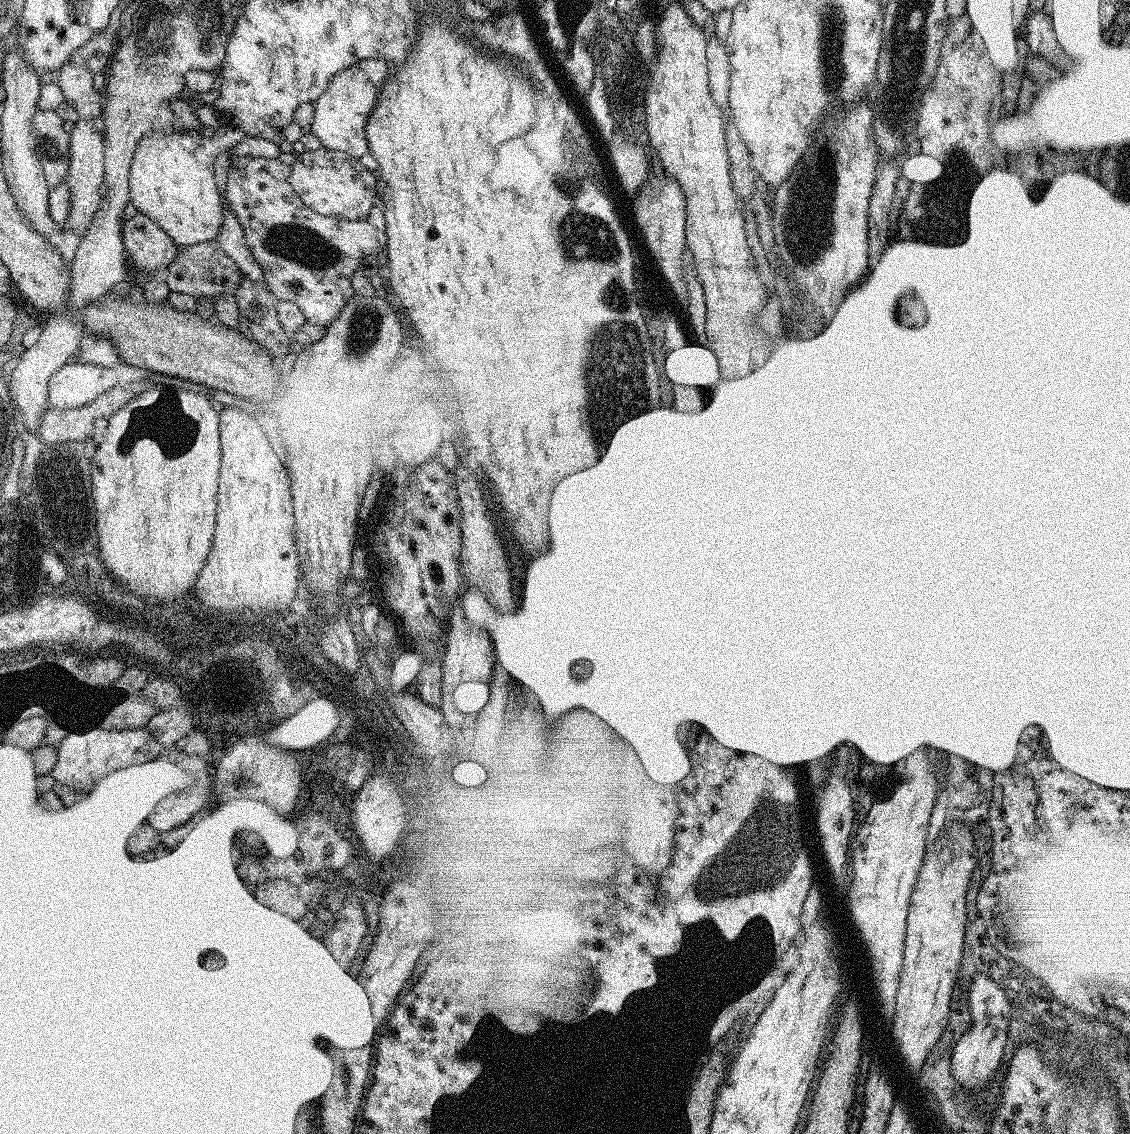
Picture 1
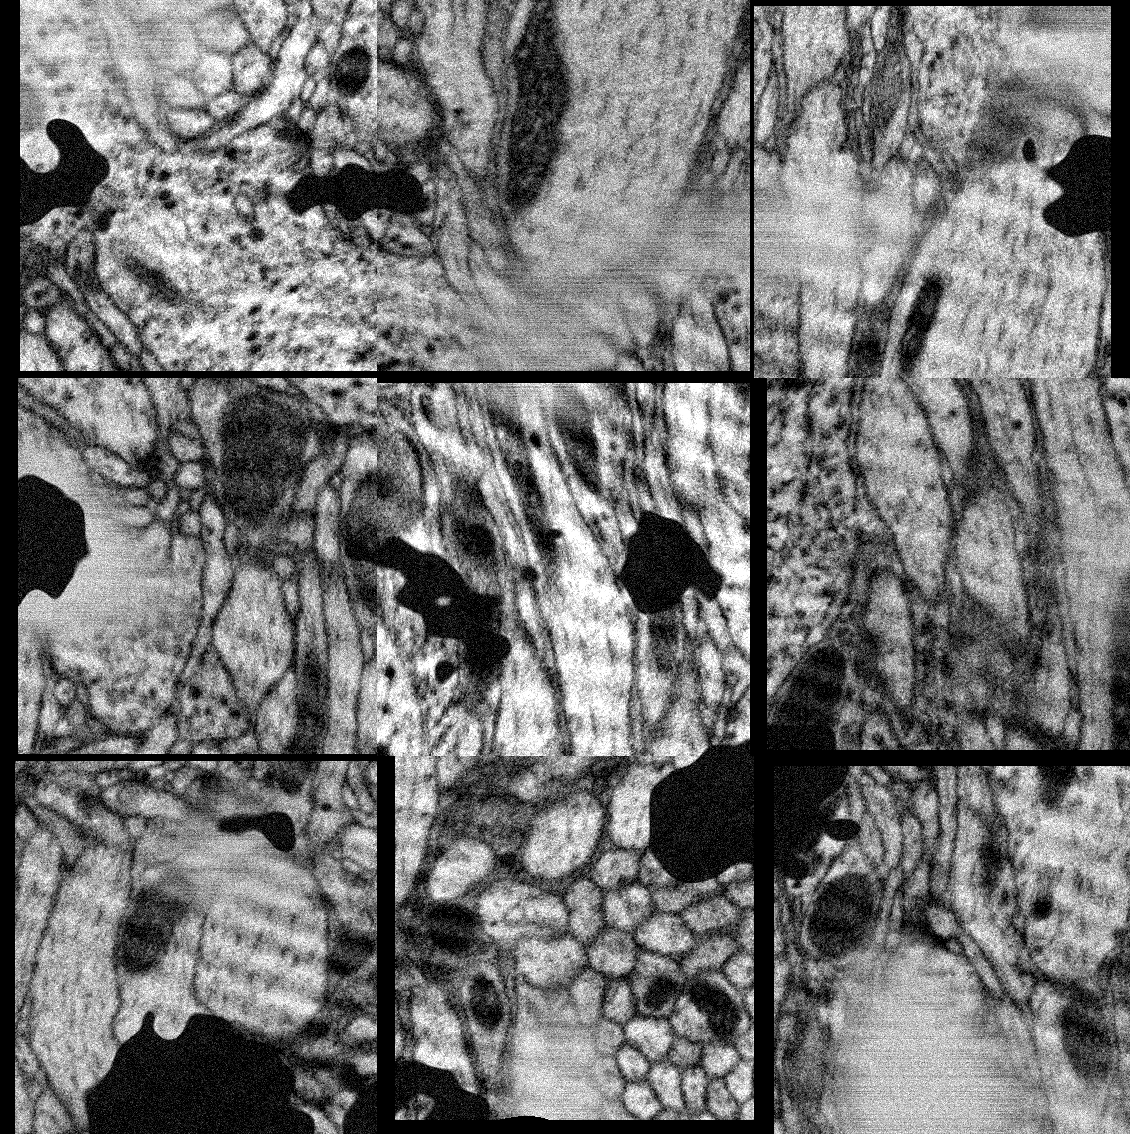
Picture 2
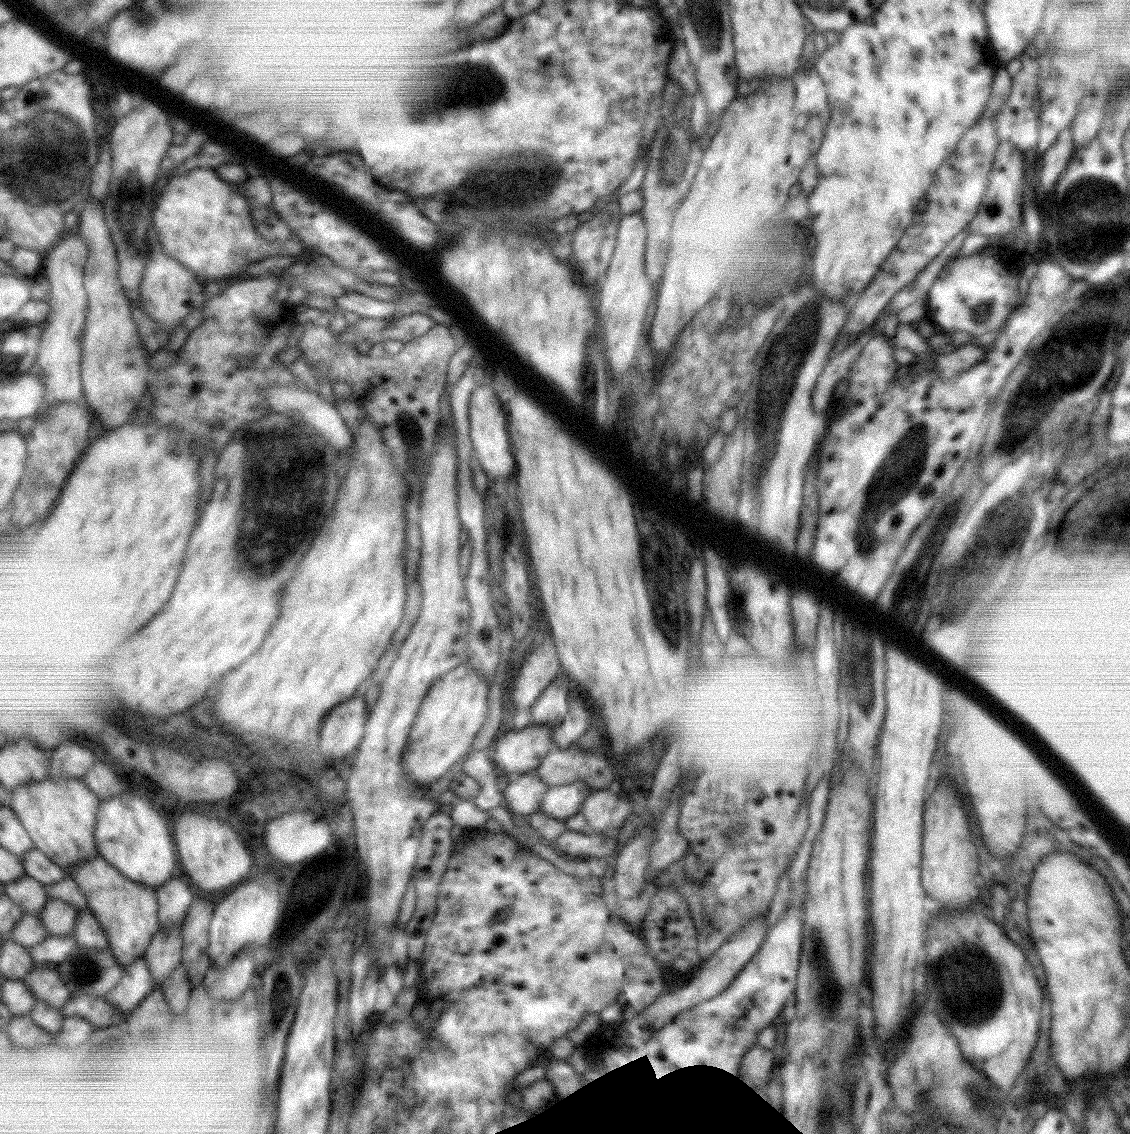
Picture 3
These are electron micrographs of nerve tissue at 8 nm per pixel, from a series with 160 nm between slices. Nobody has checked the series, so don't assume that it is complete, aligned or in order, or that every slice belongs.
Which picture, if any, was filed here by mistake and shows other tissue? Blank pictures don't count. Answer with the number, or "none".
none

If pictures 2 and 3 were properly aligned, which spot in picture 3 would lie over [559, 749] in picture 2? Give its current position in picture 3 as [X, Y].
[941, 692]

